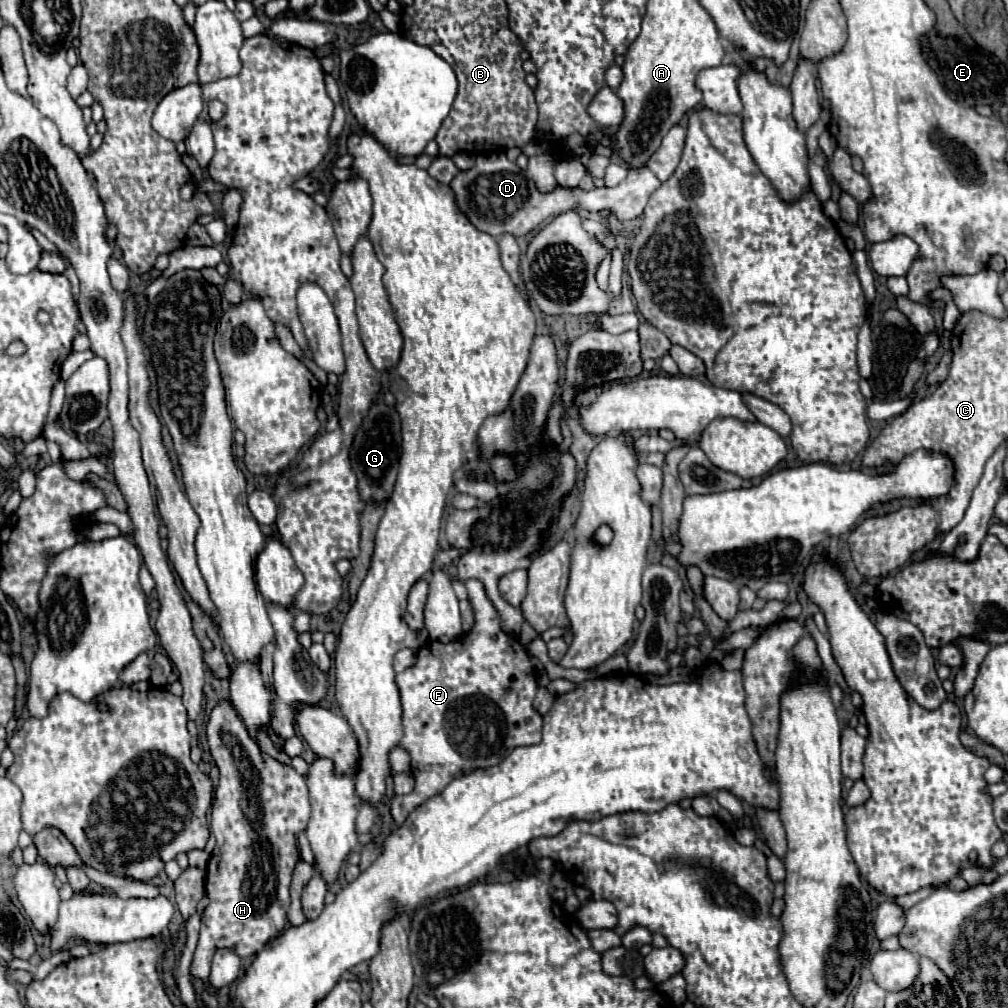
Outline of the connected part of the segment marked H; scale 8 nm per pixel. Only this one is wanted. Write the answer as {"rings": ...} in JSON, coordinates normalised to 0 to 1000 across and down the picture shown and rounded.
{"rings":[[[226,696],[214,698],[206,714],[204,728],[208,748],[218,764],[218,778],[212,786],[208,817],[214,829],[214,841],[204,859],[204,889],[208,895],[200,905],[198,933],[188,960],[188,964],[200,972],[208,968],[210,948],[216,940],[228,940],[238,950],[250,948],[258,944],[266,933],[270,933],[282,923],[286,915],[284,907],[288,901],[288,873],[292,859],[298,853],[298,841],[294,837],[294,831],[300,823],[304,823],[308,812],[308,796],[302,770],[298,770],[290,760],[278,758],[276,754],[260,746],[256,738],[246,730],[240,714]]]}

